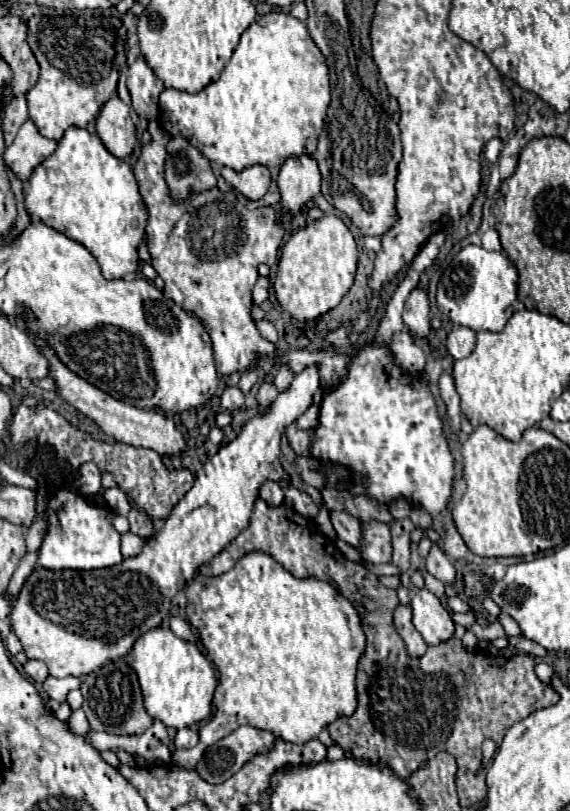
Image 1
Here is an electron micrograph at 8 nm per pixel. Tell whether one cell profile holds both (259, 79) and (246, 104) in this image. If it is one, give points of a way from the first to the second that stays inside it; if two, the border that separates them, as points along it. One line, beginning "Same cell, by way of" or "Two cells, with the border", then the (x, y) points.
Same cell, by way of (255, 92)

